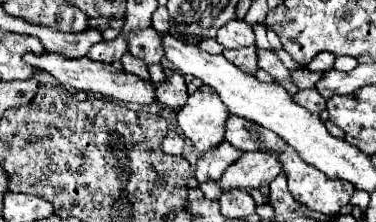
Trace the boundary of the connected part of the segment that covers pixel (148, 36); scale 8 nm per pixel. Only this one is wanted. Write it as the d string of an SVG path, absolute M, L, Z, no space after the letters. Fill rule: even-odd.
M148 28L140 34L132 34L132 42L128 42L128 50L134 58L144 60L146 64L158 64L164 58L164 50L160 50L160 38L156 38L156 30Z

